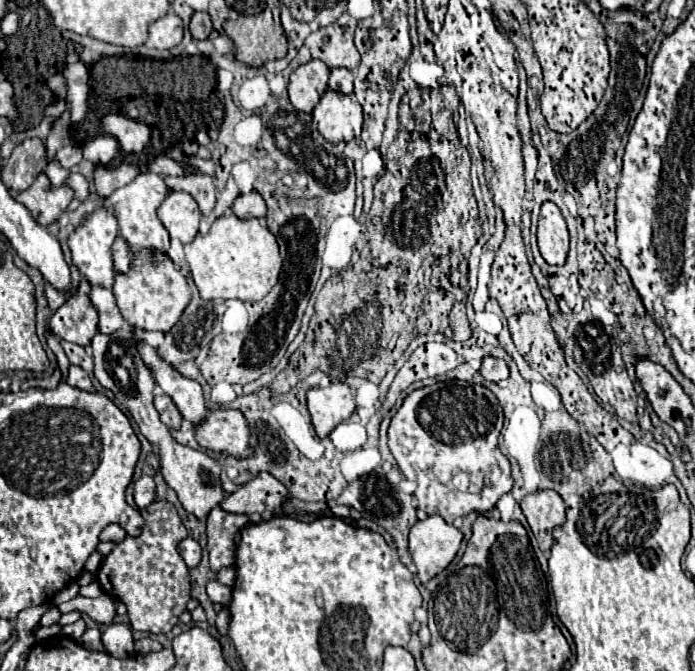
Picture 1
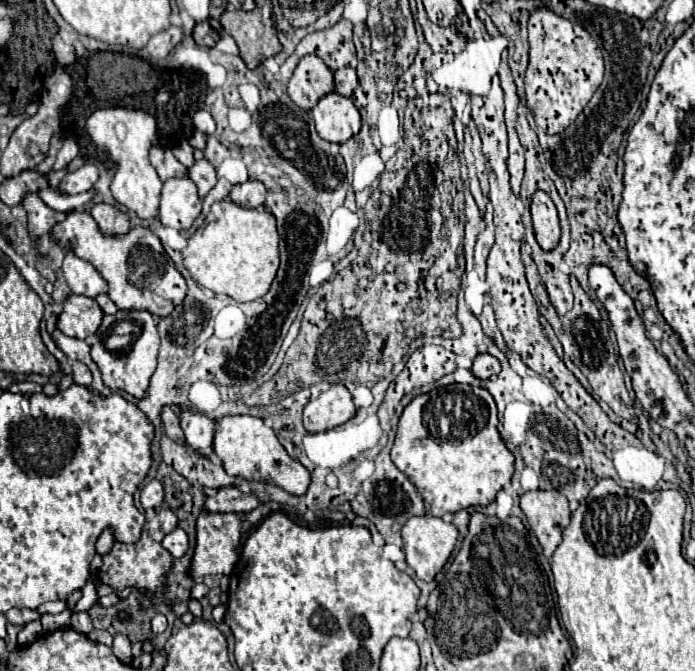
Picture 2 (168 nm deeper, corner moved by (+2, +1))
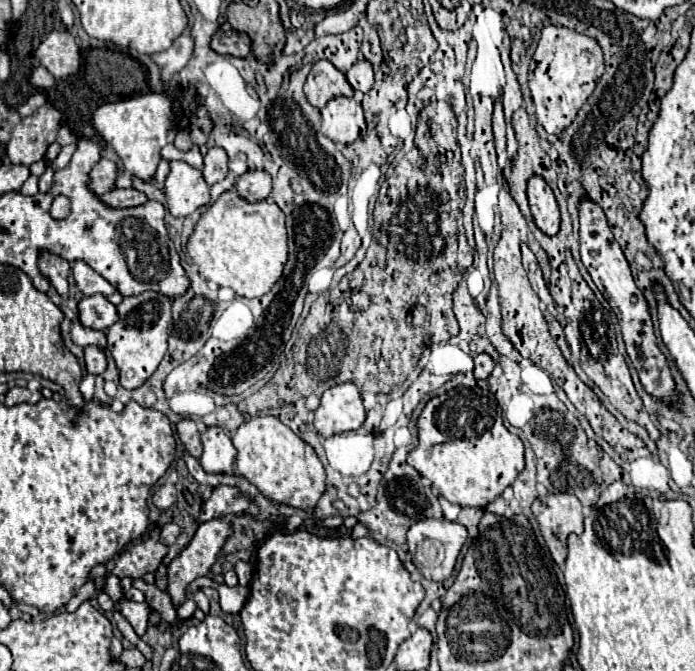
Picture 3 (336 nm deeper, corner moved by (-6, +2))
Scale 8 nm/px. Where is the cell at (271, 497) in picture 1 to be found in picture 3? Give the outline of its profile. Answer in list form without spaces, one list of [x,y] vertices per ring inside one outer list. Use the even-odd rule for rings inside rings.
[[[219,485],[213,489],[211,497],[203,503],[203,509],[201,509],[197,521],[205,523],[205,521],[225,517],[225,515],[239,515],[249,507],[249,503],[251,501],[237,487]]]

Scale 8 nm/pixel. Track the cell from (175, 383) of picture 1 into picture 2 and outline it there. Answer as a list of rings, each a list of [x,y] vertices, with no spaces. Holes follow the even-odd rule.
[[[183,408],[179,412],[179,420],[181,420],[181,428],[185,432],[187,444],[191,448],[195,448],[197,452],[201,452],[203,456],[211,456],[215,422],[211,418],[207,418],[205,414],[189,410],[189,408]]]

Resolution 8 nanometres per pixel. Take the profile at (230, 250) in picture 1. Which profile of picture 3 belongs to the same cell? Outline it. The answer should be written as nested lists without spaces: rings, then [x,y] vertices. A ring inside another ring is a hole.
[[[229,189],[199,217],[187,241],[187,253],[203,279],[231,287],[241,297],[261,297],[279,281],[288,259],[285,215],[273,199],[249,203]]]

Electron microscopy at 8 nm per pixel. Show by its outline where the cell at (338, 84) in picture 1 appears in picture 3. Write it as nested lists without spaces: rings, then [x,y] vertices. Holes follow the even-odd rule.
[[[365,59],[357,61],[345,75],[347,75],[347,79],[355,91],[367,93],[373,87],[373,67]]]

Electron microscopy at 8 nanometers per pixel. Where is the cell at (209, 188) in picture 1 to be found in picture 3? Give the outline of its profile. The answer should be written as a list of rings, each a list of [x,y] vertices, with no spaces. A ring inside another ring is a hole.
[[[209,147],[207,155],[205,155],[205,169],[203,169],[203,177],[207,181],[207,185],[213,185],[217,181],[223,181],[227,175],[227,153],[221,147]]]

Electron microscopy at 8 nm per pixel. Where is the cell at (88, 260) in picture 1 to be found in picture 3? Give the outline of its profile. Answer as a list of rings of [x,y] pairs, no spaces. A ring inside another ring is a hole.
[[[75,261],[75,265],[73,265],[73,277],[75,277],[77,289],[85,297],[95,295],[95,293],[101,293],[101,295],[109,297],[115,291],[115,287],[107,279],[103,279],[99,273],[95,273],[85,261]]]

